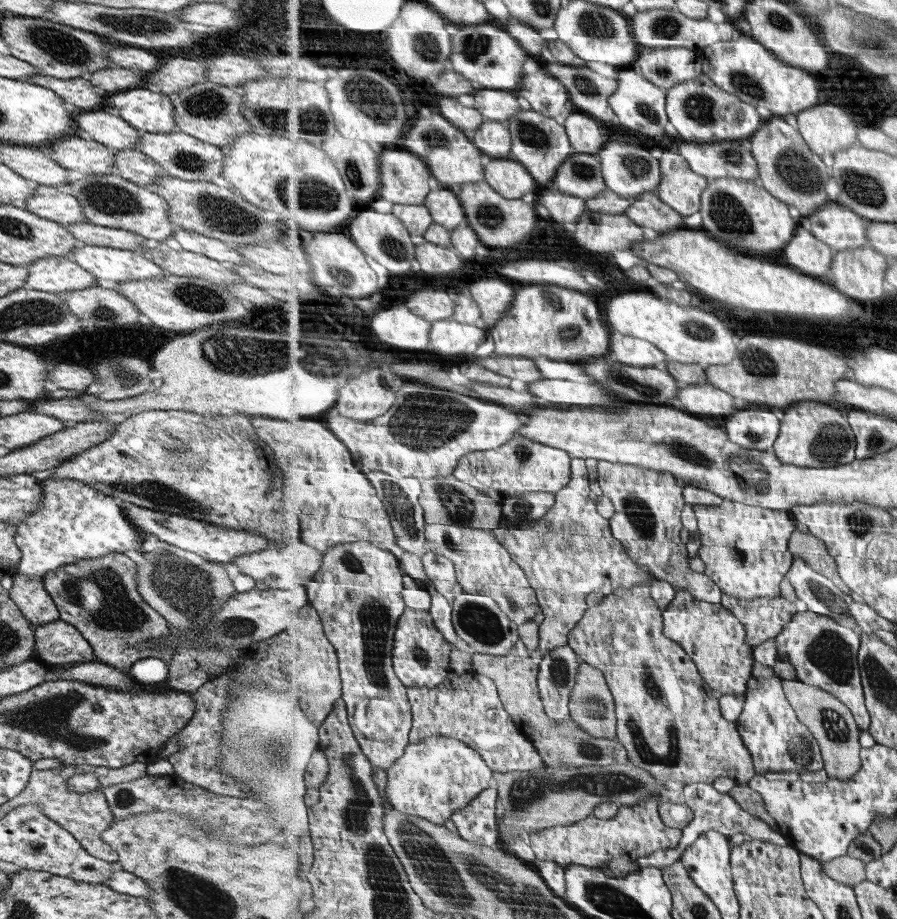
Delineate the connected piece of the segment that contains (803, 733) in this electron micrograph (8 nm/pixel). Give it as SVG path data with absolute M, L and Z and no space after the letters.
M754 661L753 677L748 680L746 704L737 726L744 743L751 751L756 774L797 770L817 772L825 769L825 761L819 741L808 726L800 720L787 695L783 692L783 679L774 669Z

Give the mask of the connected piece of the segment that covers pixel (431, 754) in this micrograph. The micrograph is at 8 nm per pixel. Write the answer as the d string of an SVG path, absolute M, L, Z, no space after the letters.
M435 735L423 739L419 744L409 744L405 749L405 754L401 756L400 759L397 759L391 768L388 768L388 800L393 808L400 810L404 813L411 813L412 815L418 817L425 817L427 820L433 821L435 824L445 824L447 820L451 820L454 812L456 810L464 809L478 794L481 794L484 790L491 787L495 783L495 772L487 764L486 760L480 752L477 752L477 749L471 748L468 744L465 744L465 741L453 738L446 737L441 735Z

